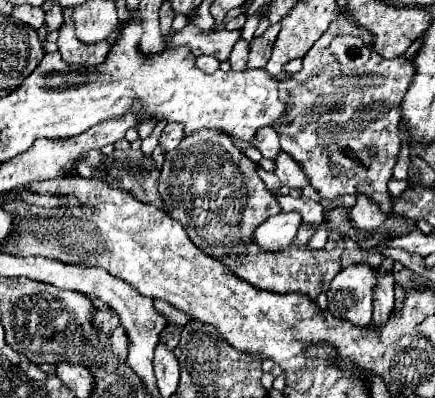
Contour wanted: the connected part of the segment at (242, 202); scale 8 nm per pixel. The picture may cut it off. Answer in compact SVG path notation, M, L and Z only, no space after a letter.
M205 134L183 138L179 148L165 154L157 188L167 214L183 224L191 242L255 288L297 292L315 300L329 290L331 280L341 270L345 244L335 230L329 230L329 240L321 250L311 250L309 246L289 246L287 252L261 250L253 240L253 232L263 220L279 214L281 206L257 176L257 166L233 144L231 138L221 138L221 142L209 140Z

